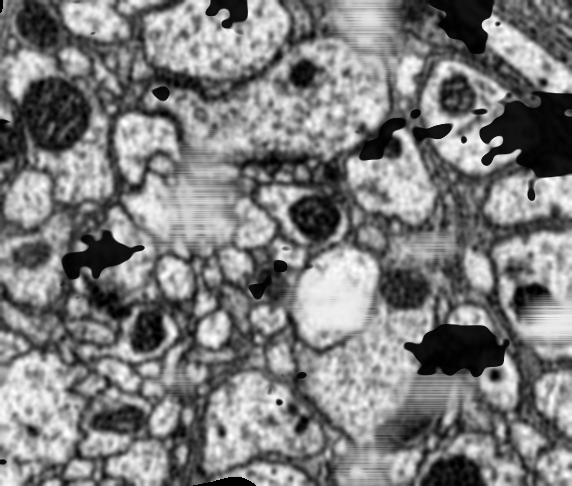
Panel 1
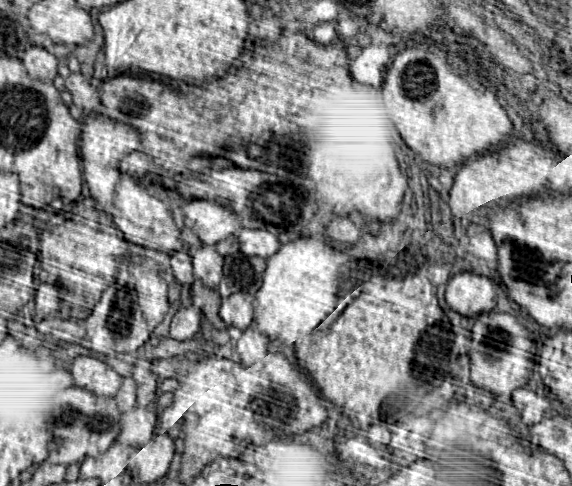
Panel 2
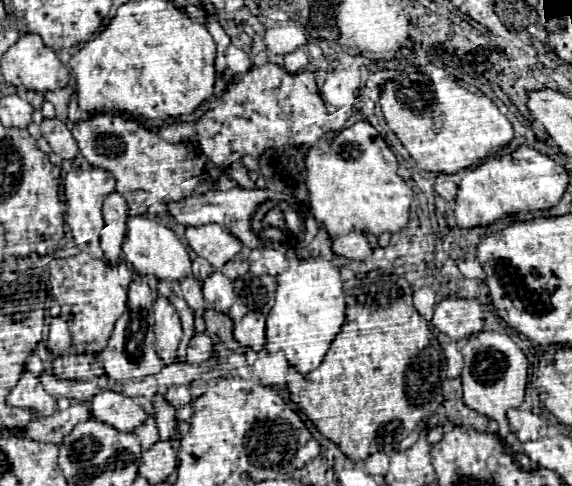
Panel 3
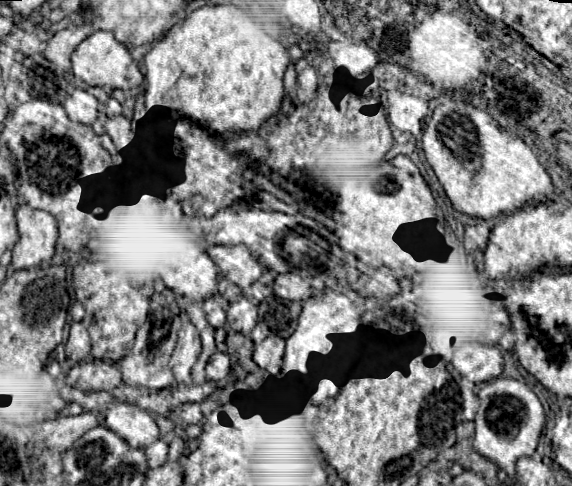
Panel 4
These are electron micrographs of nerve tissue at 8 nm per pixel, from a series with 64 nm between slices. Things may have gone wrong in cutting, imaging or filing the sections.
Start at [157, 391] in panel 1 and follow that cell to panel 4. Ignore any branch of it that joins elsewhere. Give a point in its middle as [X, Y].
[157, 453]

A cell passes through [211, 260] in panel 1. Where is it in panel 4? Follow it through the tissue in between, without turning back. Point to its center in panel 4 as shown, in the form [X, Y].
[216, 315]

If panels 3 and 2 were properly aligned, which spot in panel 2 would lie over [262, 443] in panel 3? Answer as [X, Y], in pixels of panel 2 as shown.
[265, 407]

